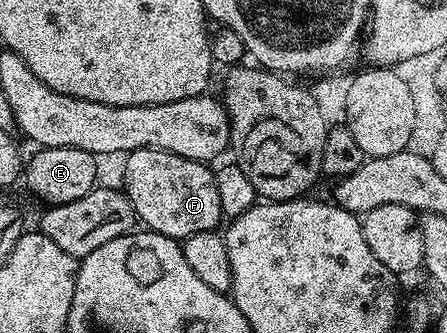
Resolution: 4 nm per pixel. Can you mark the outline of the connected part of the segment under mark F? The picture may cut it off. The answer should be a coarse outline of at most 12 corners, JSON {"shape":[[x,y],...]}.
{"shape":[[154,148],[124,160],[148,231],[184,242],[222,223],[208,163]]}

